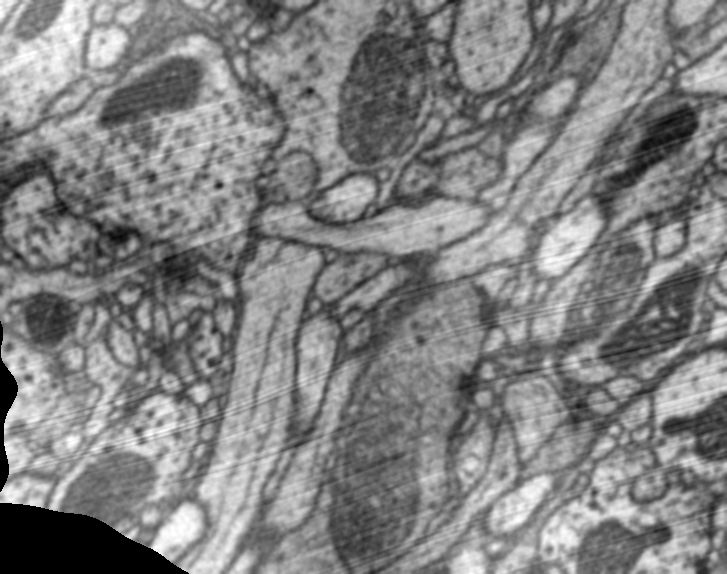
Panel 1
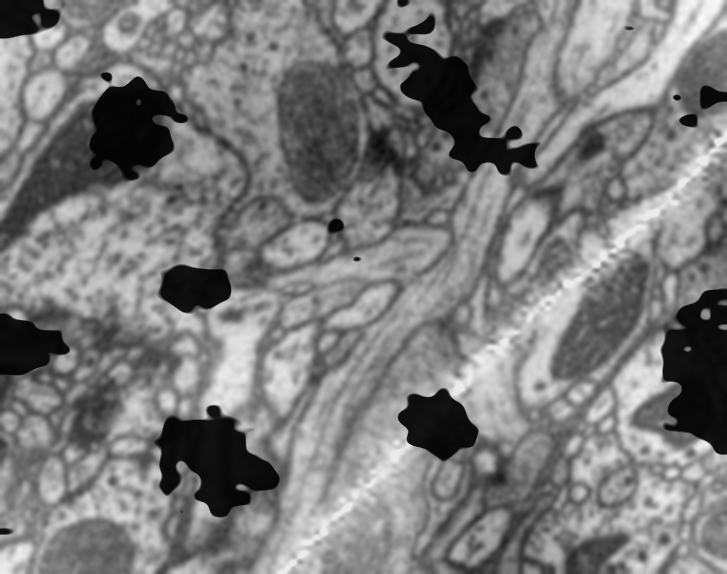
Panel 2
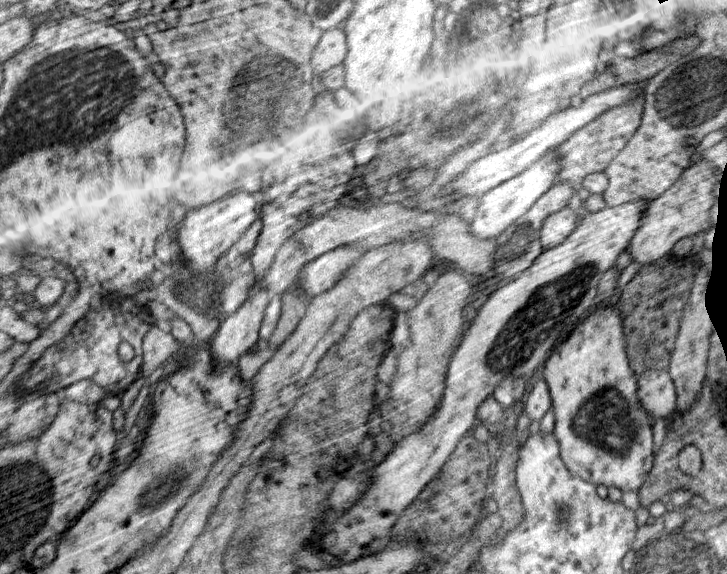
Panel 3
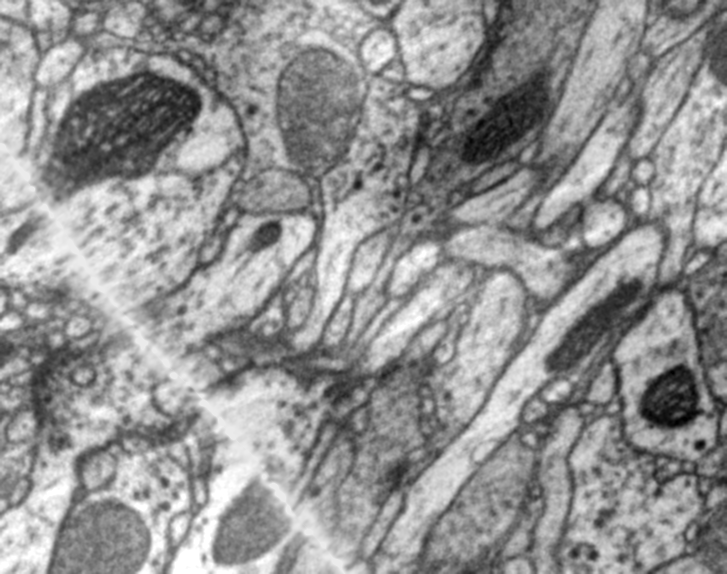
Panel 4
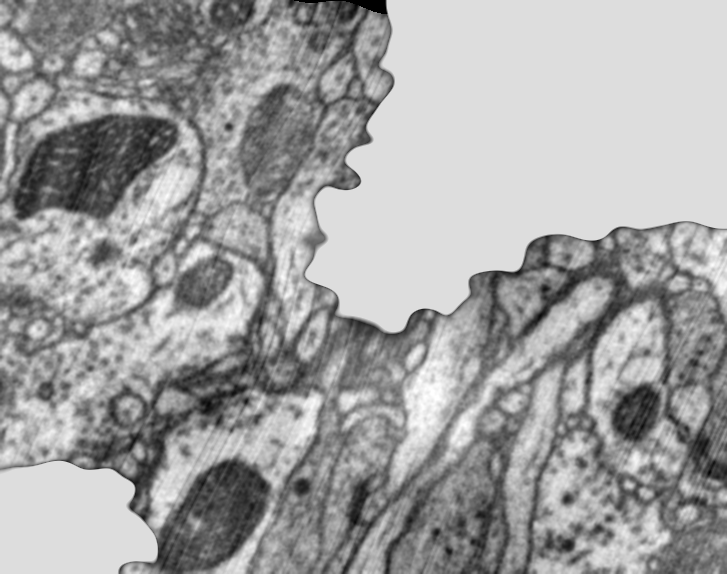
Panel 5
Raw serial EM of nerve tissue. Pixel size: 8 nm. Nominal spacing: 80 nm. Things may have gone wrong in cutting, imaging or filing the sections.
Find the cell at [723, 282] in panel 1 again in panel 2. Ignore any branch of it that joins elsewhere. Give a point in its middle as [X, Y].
[685, 231]

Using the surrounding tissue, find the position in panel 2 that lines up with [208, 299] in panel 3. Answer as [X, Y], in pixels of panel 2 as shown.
[265, 317]

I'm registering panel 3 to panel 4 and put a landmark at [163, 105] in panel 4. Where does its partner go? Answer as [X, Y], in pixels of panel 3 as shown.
[120, 81]

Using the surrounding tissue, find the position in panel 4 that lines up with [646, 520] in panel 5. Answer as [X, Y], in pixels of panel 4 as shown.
[684, 494]

